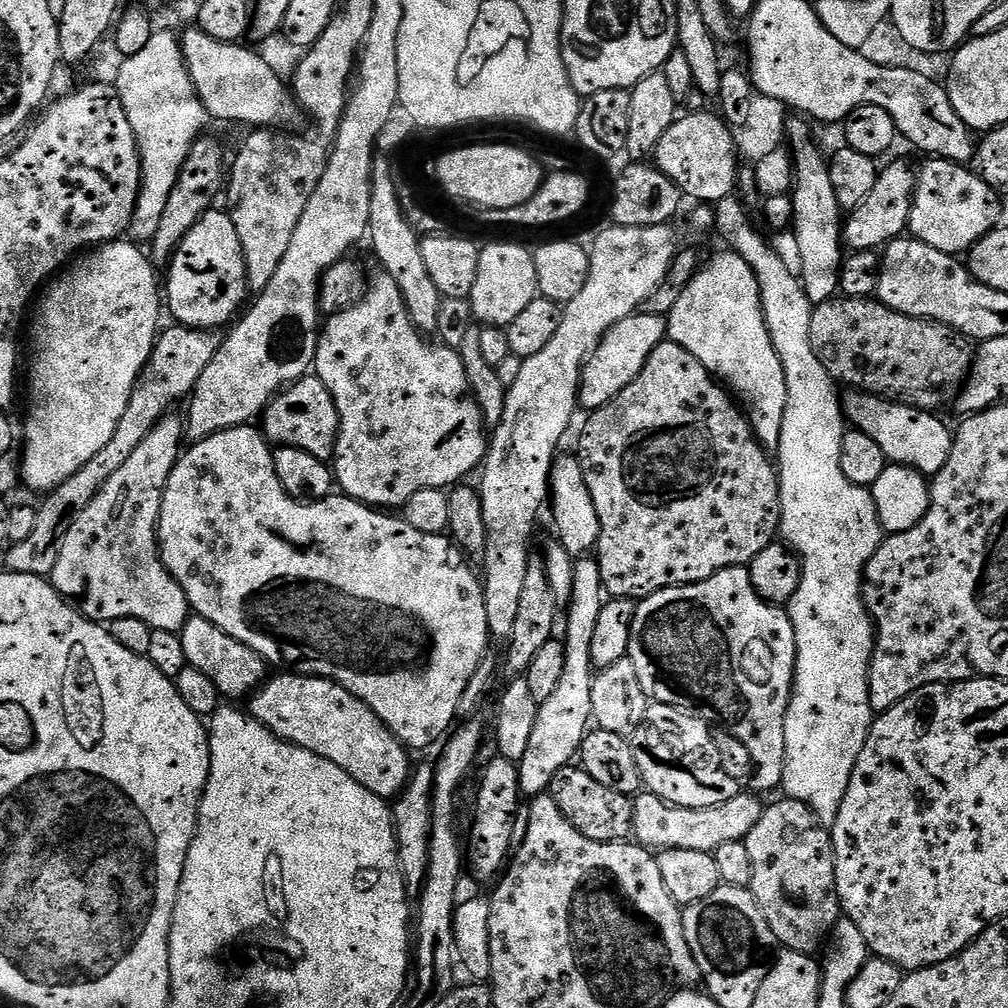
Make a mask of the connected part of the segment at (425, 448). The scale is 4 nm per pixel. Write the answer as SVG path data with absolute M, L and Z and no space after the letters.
M382 270L377 271L377 276L373 280L371 277L367 281L364 296L357 304L351 304L350 307L341 312L331 313L323 321L320 330L320 341L316 347L314 375L324 383L326 390L330 390L340 419L340 429L336 439L336 455L330 461L334 480L343 495L352 500L359 500L360 503L367 504L377 510L403 509L404 505L410 502L410 498L414 498L414 494L418 494L418 490L426 490L427 488L444 490L449 486L455 486L468 478L472 471L475 473L483 465L484 457L488 455L490 440L486 435L484 416L480 413L480 407L476 405L476 400L468 390L466 366L462 362L459 351L455 348L445 348L439 342L427 344L424 340L427 339L416 329L414 322L410 322L410 314L406 310L402 290L398 290L398 282L394 282L394 278L390 278Z

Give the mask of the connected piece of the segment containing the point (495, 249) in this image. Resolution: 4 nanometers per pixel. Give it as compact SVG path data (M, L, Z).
M488 244L480 248L480 257L478 258L478 278L474 278L474 290L470 297L472 306L472 315L481 325L489 328L507 329L510 322L514 322L514 318L518 318L518 314L522 314L522 310L526 310L526 306L530 306L530 302L534 302L538 298L540 287L538 286L538 270L534 266L534 255L531 251L527 252L520 244Z

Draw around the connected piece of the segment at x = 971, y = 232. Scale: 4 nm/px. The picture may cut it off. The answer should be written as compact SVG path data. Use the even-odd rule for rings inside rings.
M928 158L923 161L924 169L919 169L916 178L916 193L912 195L912 209L908 219L908 227L915 239L926 242L926 246L934 246L934 250L942 250L953 254L967 253L976 243L997 227L1000 216L1001 197L982 178L978 178L971 167L963 164L951 164L949 160Z

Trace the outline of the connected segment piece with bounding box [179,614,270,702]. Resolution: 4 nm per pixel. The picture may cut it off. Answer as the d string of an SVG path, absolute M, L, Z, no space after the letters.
M195 614L189 615L184 623L184 629L179 632L182 638L182 647L186 649L186 658L188 667L194 670L202 670L214 686L218 686L221 697L230 699L232 702L240 702L245 698L251 697L256 689L263 685L266 677L269 675L270 668L266 661L260 657L250 646L238 642L238 638L230 638L214 622Z

